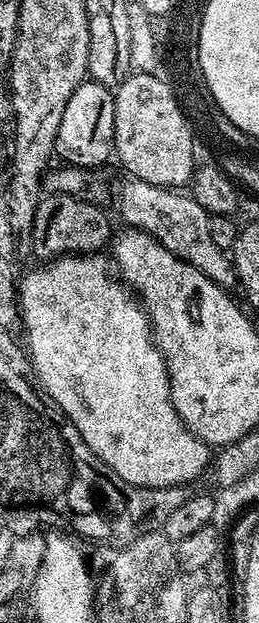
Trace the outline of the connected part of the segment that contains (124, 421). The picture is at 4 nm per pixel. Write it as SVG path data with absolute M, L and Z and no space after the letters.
M65 255L55 258L47 263L37 264L37 269L32 269L24 278L18 281L18 321L24 324L23 344L29 361L32 362L32 371L39 388L63 411L67 417L78 427L82 439L126 483L134 483L138 487L170 487L171 485L187 486L200 472L207 470L210 465L210 447L202 439L198 439L182 423L182 419L174 411L174 403L170 399L170 379L168 368L164 362L164 356L160 354L160 348L156 346L156 338L152 335L152 325L148 322L148 312L140 304L135 293L124 284L123 280L114 278L108 274L110 261L104 255Z

